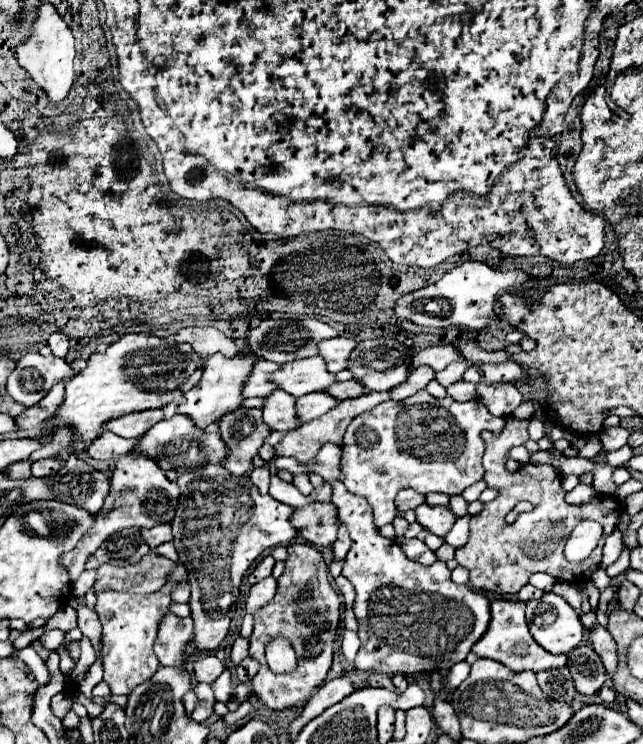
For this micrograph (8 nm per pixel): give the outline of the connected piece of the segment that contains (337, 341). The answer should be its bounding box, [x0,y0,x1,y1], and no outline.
[317,337,357,373]

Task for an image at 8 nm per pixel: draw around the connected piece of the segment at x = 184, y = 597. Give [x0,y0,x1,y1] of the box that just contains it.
[171,581,189,603]

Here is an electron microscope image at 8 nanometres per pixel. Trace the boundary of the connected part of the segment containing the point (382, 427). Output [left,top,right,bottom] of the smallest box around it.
[341,389,505,527]

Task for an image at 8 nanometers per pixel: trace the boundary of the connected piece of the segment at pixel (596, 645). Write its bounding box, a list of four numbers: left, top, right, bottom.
[589,623,617,675]

